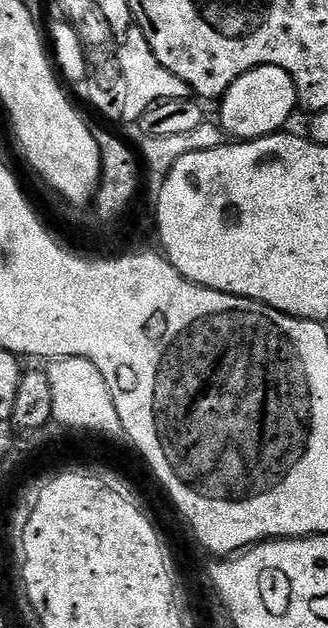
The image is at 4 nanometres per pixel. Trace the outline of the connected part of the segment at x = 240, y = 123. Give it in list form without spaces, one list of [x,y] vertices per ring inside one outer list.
[[[260,66],[245,72],[222,97],[222,120],[220,127],[227,137],[235,141],[259,140],[271,136],[273,132],[281,132],[287,127],[290,115],[300,104],[298,87],[292,82],[288,70],[280,70],[280,66]]]

